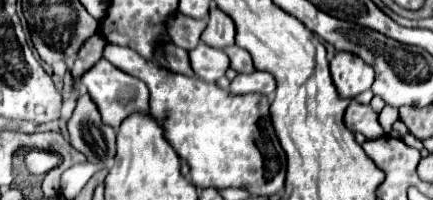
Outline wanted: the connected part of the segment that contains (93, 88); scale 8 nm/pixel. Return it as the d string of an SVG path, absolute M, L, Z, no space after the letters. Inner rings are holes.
M105 59L97 61L89 71L85 71L85 73L79 77L79 81L87 87L91 99L97 103L101 115L105 115L105 117L103 117L103 123L109 123L109 125L115 127L115 129L121 125L121 121L123 121L129 113L133 113L133 111L147 111L147 109L149 109L149 107L147 107L147 103L149 103L149 89L147 89L147 85L145 85L143 81L139 81L139 79L123 73L121 69L113 67L113 65L107 63Z

